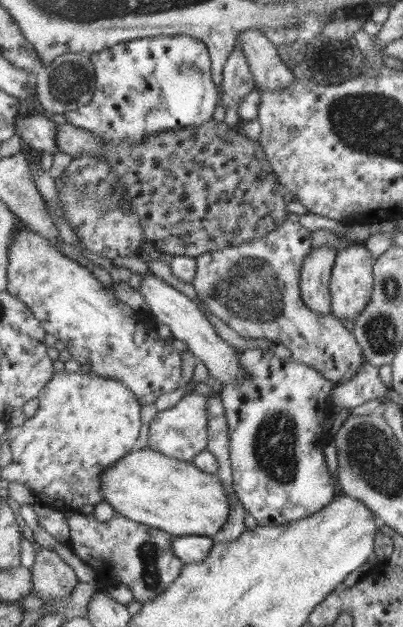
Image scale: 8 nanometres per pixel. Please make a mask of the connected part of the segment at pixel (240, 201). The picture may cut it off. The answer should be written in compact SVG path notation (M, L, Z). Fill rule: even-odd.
M212 118L197 127L160 131L138 143L104 141L102 137L66 122L56 125L56 144L58 151L73 157L89 154L109 160L112 170L124 183L131 209L138 215L146 239L170 257L183 255L196 259L203 253L257 240L277 229L289 214L283 194L277 190L280 181L261 144L258 140L245 139L224 121L217 123Z

